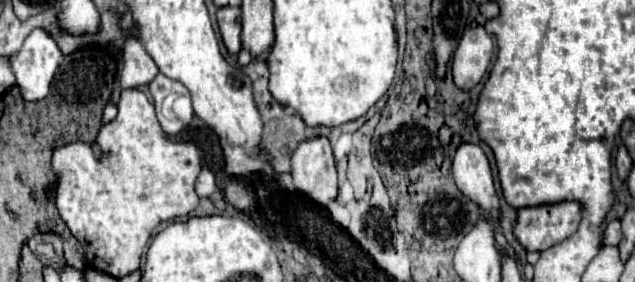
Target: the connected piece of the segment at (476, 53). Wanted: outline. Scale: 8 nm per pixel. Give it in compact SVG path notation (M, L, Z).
M482 25L470 27L464 31L452 59L454 83L460 89L468 91L480 83L482 75L490 65L492 49L494 49L492 37L486 33Z

